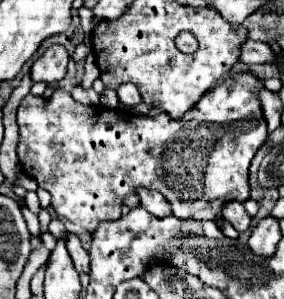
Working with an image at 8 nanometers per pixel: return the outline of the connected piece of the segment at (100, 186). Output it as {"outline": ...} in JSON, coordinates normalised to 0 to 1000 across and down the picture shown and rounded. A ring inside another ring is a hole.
{"outline":[[[842,237],[842,244],[820,244],[806,251],[778,284],[764,284],[757,298],[743,298],[736,311],[722,311],[701,344],[673,365],[673,378],[658,378],[658,391],[630,398],[630,405],[609,405],[602,391],[588,391],[588,378],[560,378],[560,385],[461,385],[461,378],[433,378],[433,371],[405,371],[405,365],[356,365],[349,351],[285,351],[271,338],[257,338],[257,324],[236,311],[236,304],[215,304],[201,298],[173,331],[158,324],[130,324],[130,318],[95,318],[67,365],[60,365],[60,418],[67,418],[67,478],[60,478],[60,518],[67,518],[67,545],[74,545],[74,565],[88,585],[116,592],[137,625],[165,632],[180,645],[180,692],[208,712],[208,726],[229,726],[236,739],[264,746],[264,753],[285,753],[292,766],[306,766],[313,779],[327,779],[349,746],[363,739],[405,739],[426,726],[426,696],[433,692],[433,666],[454,649],[472,649],[482,625],[518,625],[518,632],[553,632],[567,652],[588,659],[588,672],[602,679],[609,692],[609,712],[637,732],[743,732],[757,739],[771,726],[771,706],[778,692],[757,692],[757,686],[778,686],[778,679],[799,679],[799,672],[863,672],[877,659],[877,545],[884,532],[898,525],[905,498],[933,478],[940,465],[940,405],[926,391],[926,365],[919,365],[919,338],[912,338],[912,311],[919,298],[933,298],[926,284],[926,264],[891,251],[884,237]]]}

